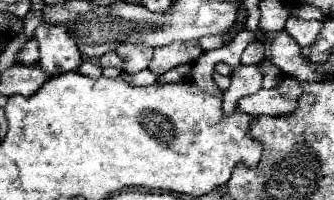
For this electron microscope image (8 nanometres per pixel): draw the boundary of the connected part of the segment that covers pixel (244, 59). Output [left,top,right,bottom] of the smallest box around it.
[241,40,263,64]

